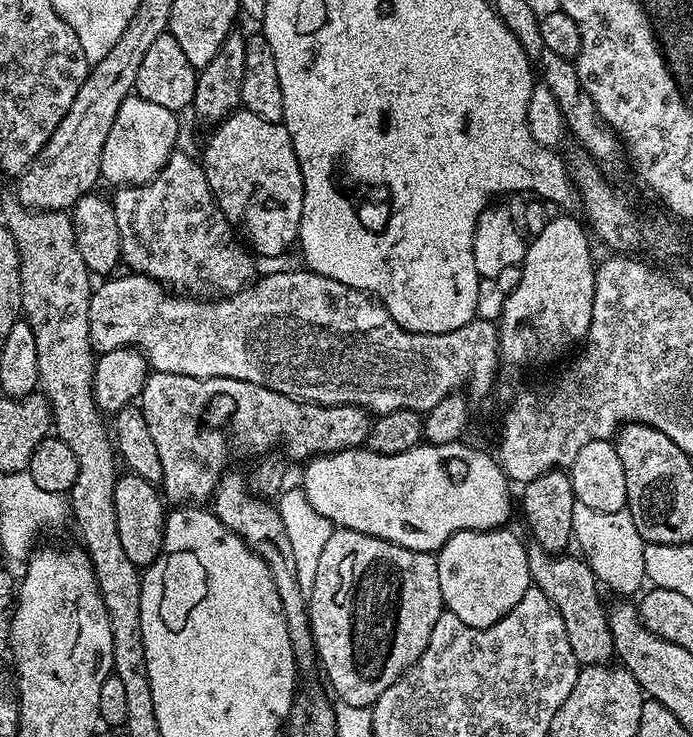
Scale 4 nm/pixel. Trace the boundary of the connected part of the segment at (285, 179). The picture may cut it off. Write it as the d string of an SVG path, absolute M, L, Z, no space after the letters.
M244 112L241 117L237 124L215 125L216 133L209 138L202 155L204 173L216 205L243 233L251 251L256 256L280 255L300 238L304 197L302 170L283 123L266 122L266 118L258 118L253 112Z

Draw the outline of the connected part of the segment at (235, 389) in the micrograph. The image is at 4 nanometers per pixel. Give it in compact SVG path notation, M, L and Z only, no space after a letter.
M155 370L148 373L148 380L138 397L138 407L146 418L150 438L154 438L154 446L158 446L158 462L162 462L160 484L163 495L169 501L172 499L171 503L176 506L192 506L197 502L207 501L215 493L221 476L229 467L228 455L232 452L232 444L242 455L252 456L251 458L281 448L286 450L289 461L307 462L313 456L322 456L325 452L341 452L347 448L361 447L367 441L373 422L367 408L359 408L353 404L311 404L305 400L295 400L286 394L278 394L254 382L242 382L238 378L194 378L186 374Z

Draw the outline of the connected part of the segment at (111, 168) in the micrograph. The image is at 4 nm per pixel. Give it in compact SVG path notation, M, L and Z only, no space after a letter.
M135 94L126 97L122 106L118 106L114 126L110 126L110 134L106 137L106 146L102 146L101 177L109 180L112 186L145 184L153 180L177 147L180 124L176 120L179 120L177 113L166 110L166 106L146 102Z

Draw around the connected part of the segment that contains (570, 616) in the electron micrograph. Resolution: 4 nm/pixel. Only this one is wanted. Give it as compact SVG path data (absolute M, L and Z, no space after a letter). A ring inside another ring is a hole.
M534 542L529 543L527 549L533 585L540 588L542 594L546 594L546 598L550 598L550 602L554 602L558 614L562 614L562 622L566 626L566 638L570 638L570 650L574 650L576 659L580 661L581 665L609 663L614 656L610 638L610 622L606 615L605 601L600 601L601 585L590 570L590 566L583 558L577 558L575 555L572 557L568 556L569 554L550 554Z

